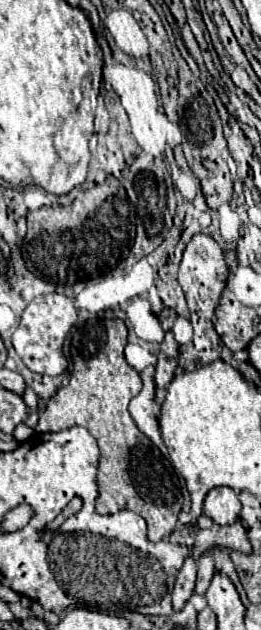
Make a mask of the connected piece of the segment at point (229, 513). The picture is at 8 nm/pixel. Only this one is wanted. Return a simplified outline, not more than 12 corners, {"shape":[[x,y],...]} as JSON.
{"shape":[[214,487],[204,513],[218,525],[238,521],[240,499],[230,487]]}

